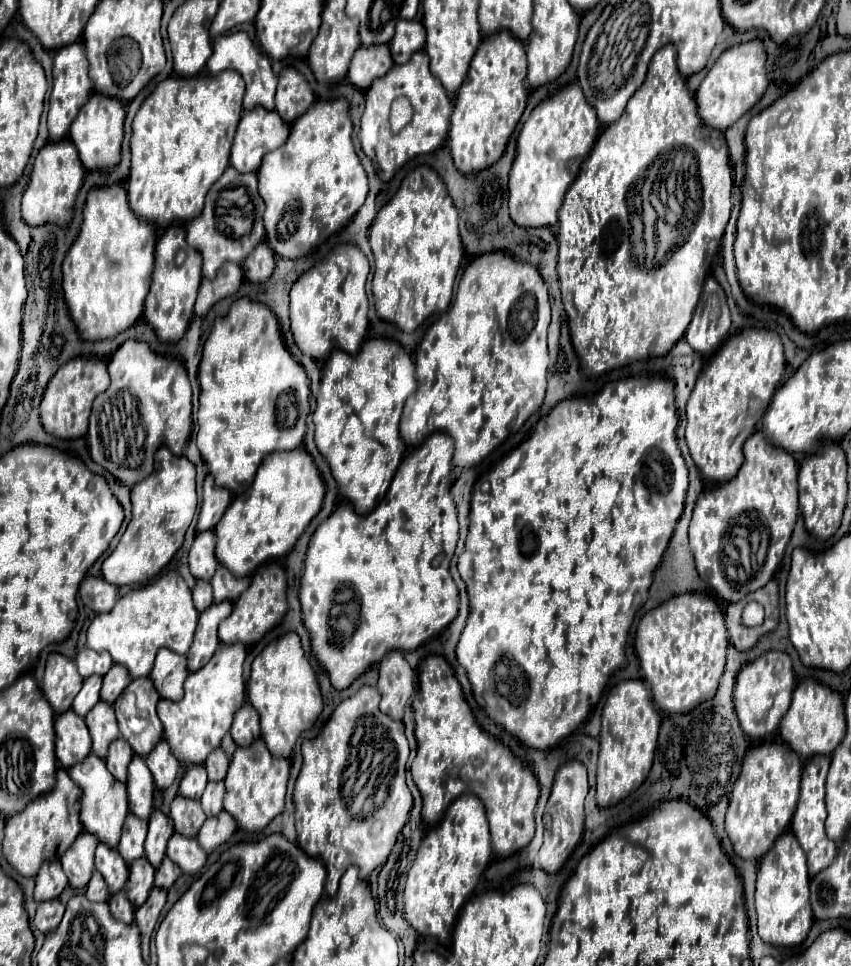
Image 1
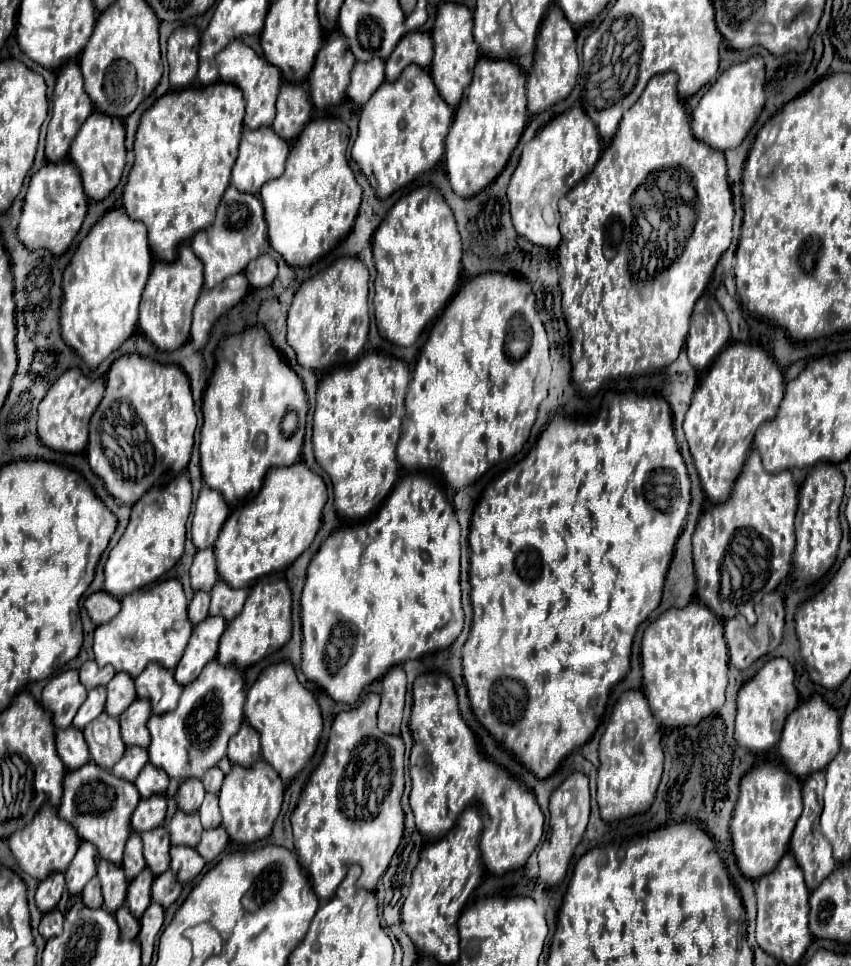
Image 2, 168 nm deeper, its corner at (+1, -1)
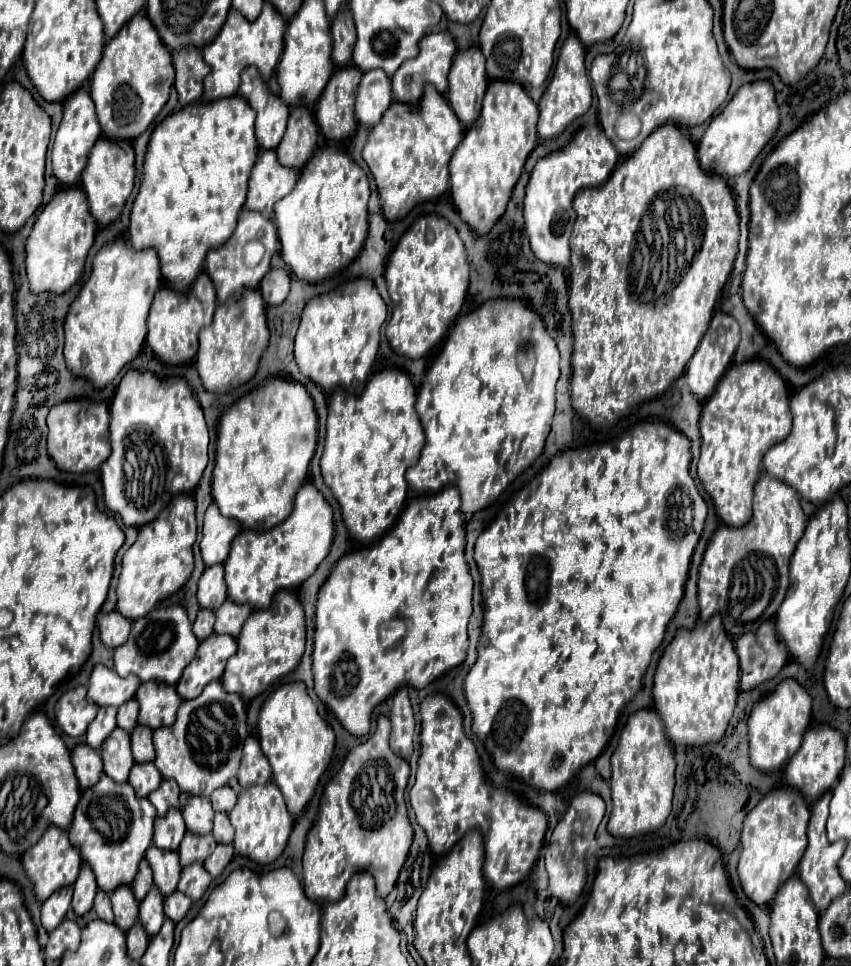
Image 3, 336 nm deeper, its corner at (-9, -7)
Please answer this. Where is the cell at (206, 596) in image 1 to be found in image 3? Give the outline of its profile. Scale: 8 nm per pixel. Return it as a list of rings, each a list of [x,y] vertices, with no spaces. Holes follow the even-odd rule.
[[[200,610],[192,628],[194,628],[196,638],[202,642],[202,640],[206,640],[214,632],[212,626],[214,626],[214,612],[212,610]]]

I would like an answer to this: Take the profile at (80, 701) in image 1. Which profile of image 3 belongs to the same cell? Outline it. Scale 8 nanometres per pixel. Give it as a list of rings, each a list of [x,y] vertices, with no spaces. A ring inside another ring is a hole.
[[[100,708],[98,716],[92,720],[88,732],[86,732],[86,742],[94,750],[100,750],[104,740],[112,734],[116,728],[116,708]]]

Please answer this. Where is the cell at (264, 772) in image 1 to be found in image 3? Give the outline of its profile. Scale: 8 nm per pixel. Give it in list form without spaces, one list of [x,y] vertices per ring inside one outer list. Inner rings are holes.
[[[268,782],[266,786],[250,786],[244,792],[240,792],[238,802],[234,810],[230,812],[230,820],[236,830],[236,836],[232,842],[234,852],[262,866],[272,864],[284,852],[288,836],[292,832],[292,824],[294,824],[294,818],[286,810],[282,792],[274,782]]]

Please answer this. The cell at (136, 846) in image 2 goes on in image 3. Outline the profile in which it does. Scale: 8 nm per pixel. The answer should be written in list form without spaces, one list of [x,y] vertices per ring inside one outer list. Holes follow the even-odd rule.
[[[142,860],[142,862],[140,862],[140,870],[138,870],[138,874],[136,874],[134,882],[132,882],[134,898],[142,900],[142,898],[146,896],[146,892],[150,890],[150,886],[152,886],[152,868],[148,866],[146,860]]]

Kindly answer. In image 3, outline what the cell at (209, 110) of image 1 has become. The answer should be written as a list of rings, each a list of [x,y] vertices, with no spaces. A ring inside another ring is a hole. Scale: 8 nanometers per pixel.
[[[240,96],[218,98],[218,102],[196,102],[160,122],[150,138],[144,156],[144,172],[138,196],[134,200],[128,240],[134,250],[154,248],[160,258],[162,276],[172,290],[190,292],[194,278],[202,272],[208,250],[224,246],[234,232],[238,214],[246,202],[248,178],[258,158],[258,142],[254,136],[256,114]]]

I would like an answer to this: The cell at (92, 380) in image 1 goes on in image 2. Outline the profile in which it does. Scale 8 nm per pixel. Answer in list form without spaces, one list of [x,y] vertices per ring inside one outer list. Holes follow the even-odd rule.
[[[70,368],[52,384],[48,396],[40,402],[38,408],[38,436],[44,446],[58,452],[82,452],[88,444],[88,422],[92,412],[98,408],[104,396],[102,380],[92,380],[84,376],[78,368]]]

